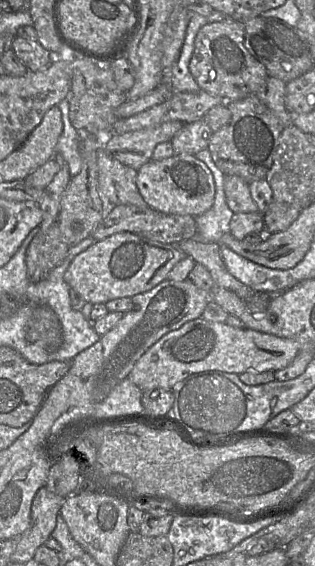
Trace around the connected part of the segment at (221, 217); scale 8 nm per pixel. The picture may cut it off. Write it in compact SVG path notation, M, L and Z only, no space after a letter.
M204 149L194 156L202 161L212 172L216 188L213 206L205 213L195 217L197 224L196 238L209 243L220 244L221 237L230 231L229 224L234 214L226 202L224 192L226 176L213 162L209 150Z

